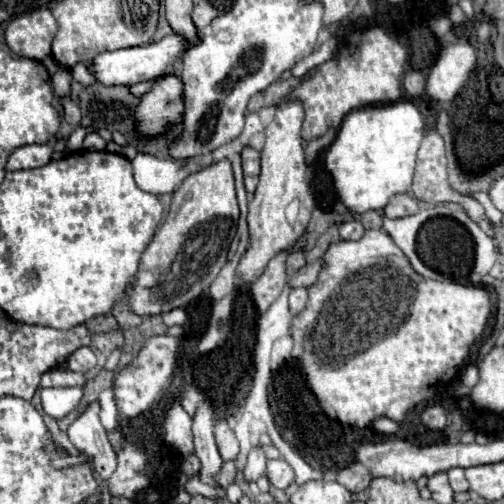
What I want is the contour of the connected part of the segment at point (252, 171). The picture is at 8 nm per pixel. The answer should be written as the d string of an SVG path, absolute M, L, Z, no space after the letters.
M244 148L242 152L242 168L244 168L244 184L248 194L254 194L258 176L260 176L260 154L254 148Z

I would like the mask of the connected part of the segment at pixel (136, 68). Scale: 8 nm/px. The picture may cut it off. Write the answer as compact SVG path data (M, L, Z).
M174 32L164 36L160 42L152 42L148 46L140 46L140 48L124 48L124 50L116 50L116 52L104 52L100 56L96 56L94 64L88 68L90 74L94 74L94 78L100 84L138 84L144 80L156 80L158 76L170 74L174 62L190 48L190 40L184 38L182 34Z

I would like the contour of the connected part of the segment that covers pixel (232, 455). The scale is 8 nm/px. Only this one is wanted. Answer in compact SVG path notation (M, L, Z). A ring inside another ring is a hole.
M218 420L216 428L214 428L214 438L216 438L216 446L218 452L222 456L222 460L236 460L238 456L238 440L232 432L232 428L228 426L226 420Z

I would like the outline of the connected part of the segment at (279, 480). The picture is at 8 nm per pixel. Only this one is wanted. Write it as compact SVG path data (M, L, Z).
M268 460L266 476L280 490L286 490L286 488L290 488L294 484L294 470L284 460Z

